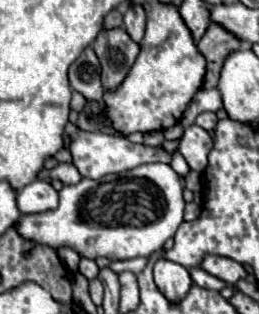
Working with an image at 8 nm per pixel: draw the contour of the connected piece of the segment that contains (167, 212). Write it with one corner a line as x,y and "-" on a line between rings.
143,164
117,176
101,180
83,178
75,186
63,186
59,208
53,212
21,216
17,230
21,236
49,244
51,248
71,246
81,256
107,256
127,260
149,256
175,236
184,220
185,201
181,180
167,164

